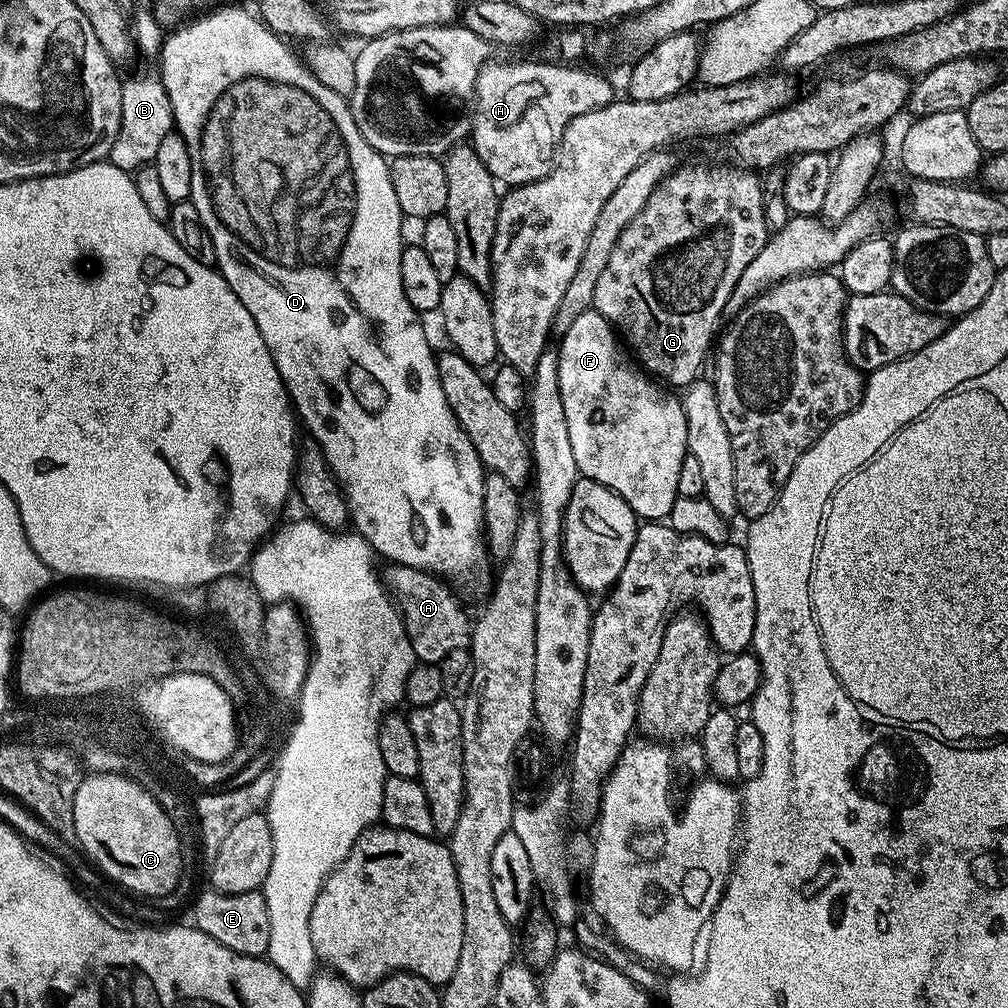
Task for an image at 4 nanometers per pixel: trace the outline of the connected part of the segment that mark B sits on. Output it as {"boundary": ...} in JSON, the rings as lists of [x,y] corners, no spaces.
{"boundary":[[[153,65],[142,67],[140,72],[122,82],[122,126],[119,127],[118,138],[115,139],[108,159],[109,163],[129,174],[155,161],[163,139],[174,128],[169,95],[166,94],[165,84],[159,73]]]}

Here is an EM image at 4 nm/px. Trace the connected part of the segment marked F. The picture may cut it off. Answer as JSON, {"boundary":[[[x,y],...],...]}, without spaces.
{"boundary":[[[595,310],[583,312],[574,318],[570,330],[559,337],[558,351],[558,387],[562,390],[570,446],[574,450],[574,462],[578,462],[581,477],[598,482],[618,494],[641,521],[663,521],[676,501],[678,470],[682,470],[682,458],[688,455],[686,414],[681,397],[665,390],[644,371],[626,351],[616,329]]]}

